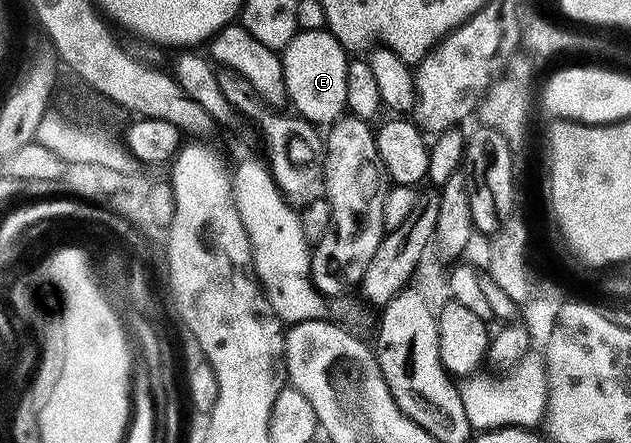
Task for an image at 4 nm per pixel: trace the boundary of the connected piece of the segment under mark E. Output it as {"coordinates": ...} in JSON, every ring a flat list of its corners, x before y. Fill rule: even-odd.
{"coordinates":[[327,28,300,29,282,51,280,62,284,68,284,89,287,100,297,114,317,127,328,127,345,116,346,71,350,57,329,33]]}

